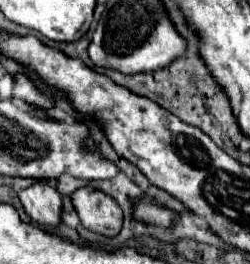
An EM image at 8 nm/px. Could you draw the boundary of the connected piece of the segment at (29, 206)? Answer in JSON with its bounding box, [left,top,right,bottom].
[18,183,62,227]

